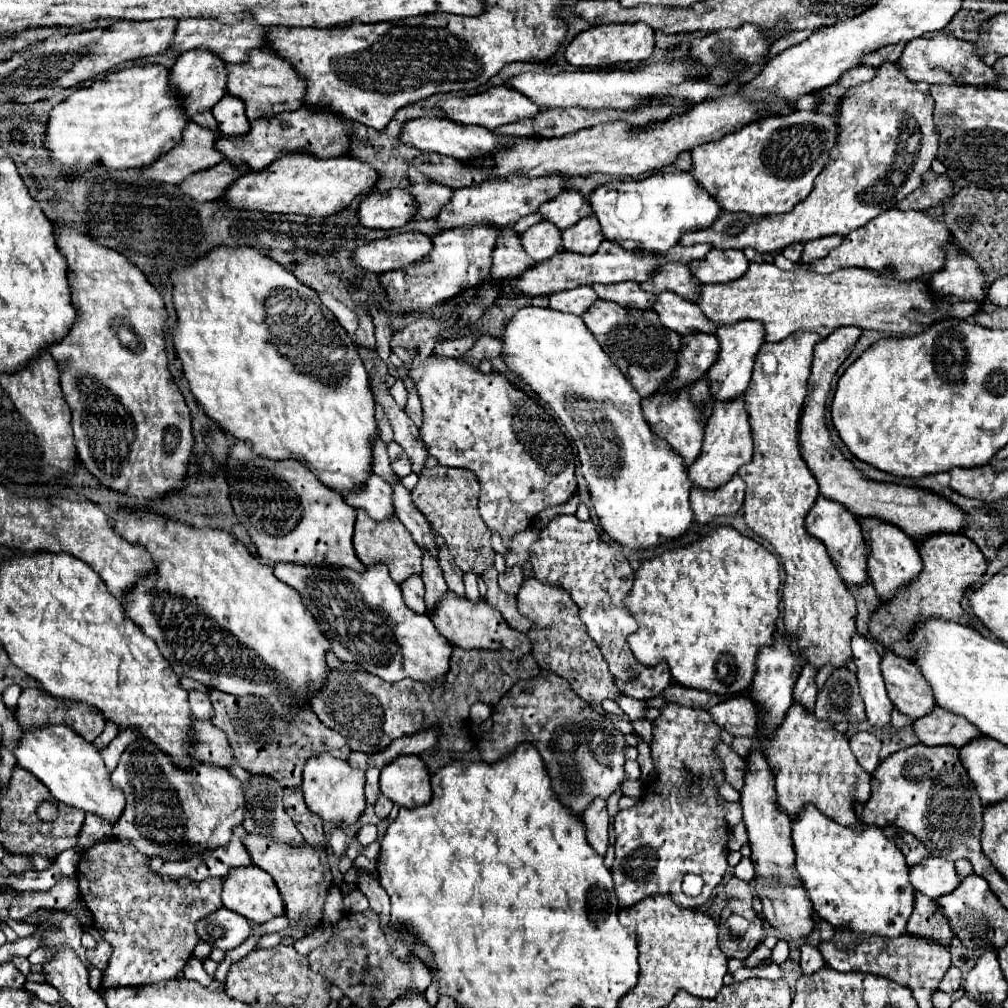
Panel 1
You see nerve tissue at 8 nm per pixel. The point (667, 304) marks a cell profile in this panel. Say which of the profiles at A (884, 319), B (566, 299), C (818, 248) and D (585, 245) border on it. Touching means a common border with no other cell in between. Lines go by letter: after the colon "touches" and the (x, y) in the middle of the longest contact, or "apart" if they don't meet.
A: touches (704, 315)
B: apart
C: apart
D: apart

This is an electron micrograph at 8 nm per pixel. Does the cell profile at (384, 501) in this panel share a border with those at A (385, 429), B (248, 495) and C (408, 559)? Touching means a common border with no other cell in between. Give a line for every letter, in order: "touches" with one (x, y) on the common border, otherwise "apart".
A: apart
B: touches (348, 503)
C: touches (373, 518)

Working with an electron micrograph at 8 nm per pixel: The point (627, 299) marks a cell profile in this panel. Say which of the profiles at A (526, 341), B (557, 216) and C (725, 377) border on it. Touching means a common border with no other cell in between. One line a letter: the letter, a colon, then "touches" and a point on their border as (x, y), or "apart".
A: apart
B: apart
C: apart

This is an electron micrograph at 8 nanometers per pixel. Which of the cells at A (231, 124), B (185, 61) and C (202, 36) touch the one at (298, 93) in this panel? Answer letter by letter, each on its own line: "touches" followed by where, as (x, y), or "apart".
A: touches (242, 102)
B: touches (226, 78)
C: touches (247, 54)

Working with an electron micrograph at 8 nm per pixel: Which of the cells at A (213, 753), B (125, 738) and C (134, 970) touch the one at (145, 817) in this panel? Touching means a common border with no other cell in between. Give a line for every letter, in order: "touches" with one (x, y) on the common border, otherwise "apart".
A: touches (211, 765)
B: touches (119, 760)
C: touches (132, 848)

